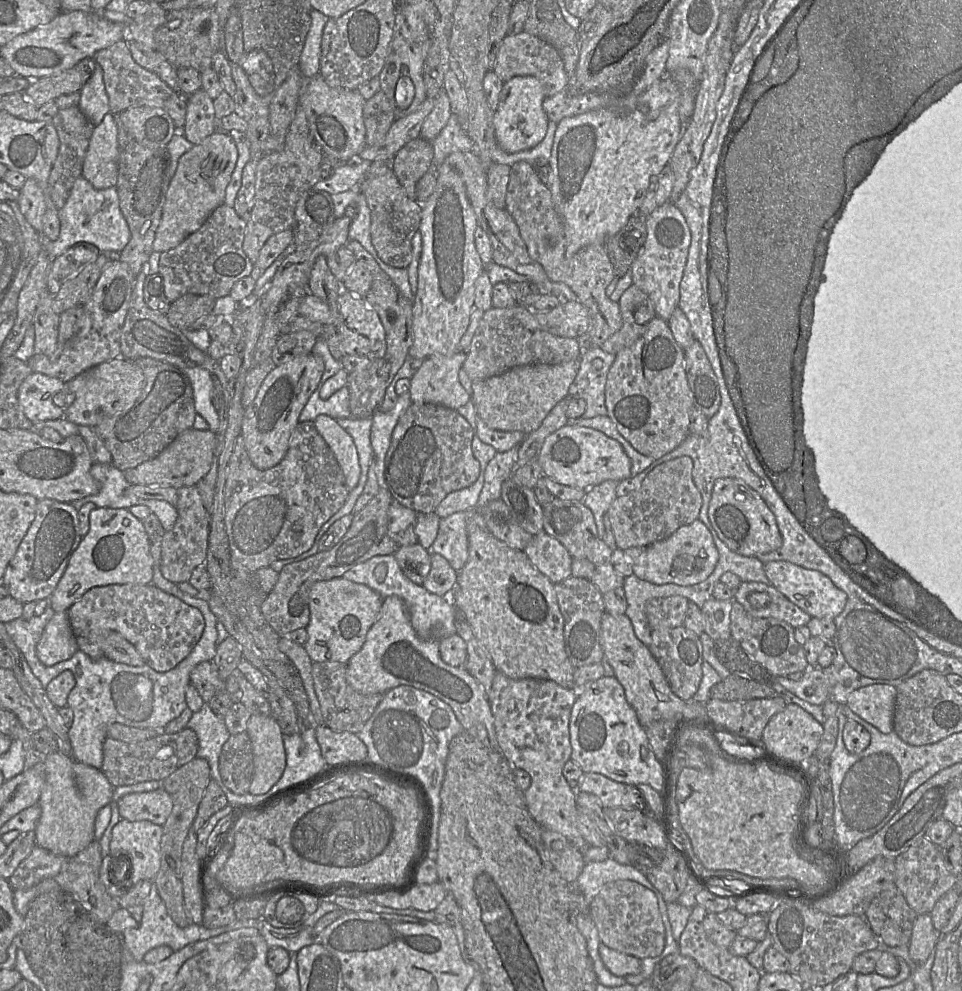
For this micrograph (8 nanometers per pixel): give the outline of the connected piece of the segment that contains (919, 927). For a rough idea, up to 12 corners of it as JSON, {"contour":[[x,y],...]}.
{"contour":[[930,914],[917,915],[908,943],[916,964],[938,940]]}

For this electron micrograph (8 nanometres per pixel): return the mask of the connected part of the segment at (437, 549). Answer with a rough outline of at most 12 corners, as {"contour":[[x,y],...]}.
{"contour":[[476,509],[440,519],[429,554],[456,572],[468,559],[467,515],[486,529]]}

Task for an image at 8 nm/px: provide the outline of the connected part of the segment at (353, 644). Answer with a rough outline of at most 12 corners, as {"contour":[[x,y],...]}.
{"contour":[[343,577],[309,592],[304,649],[347,663],[383,597]]}

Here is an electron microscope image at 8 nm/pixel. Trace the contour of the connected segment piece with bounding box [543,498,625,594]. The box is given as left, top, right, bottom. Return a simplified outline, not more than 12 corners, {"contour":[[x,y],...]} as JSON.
{"contour":[[582,501],[543,506],[544,531],[572,558],[595,566],[604,594],[623,587],[612,550]]}

